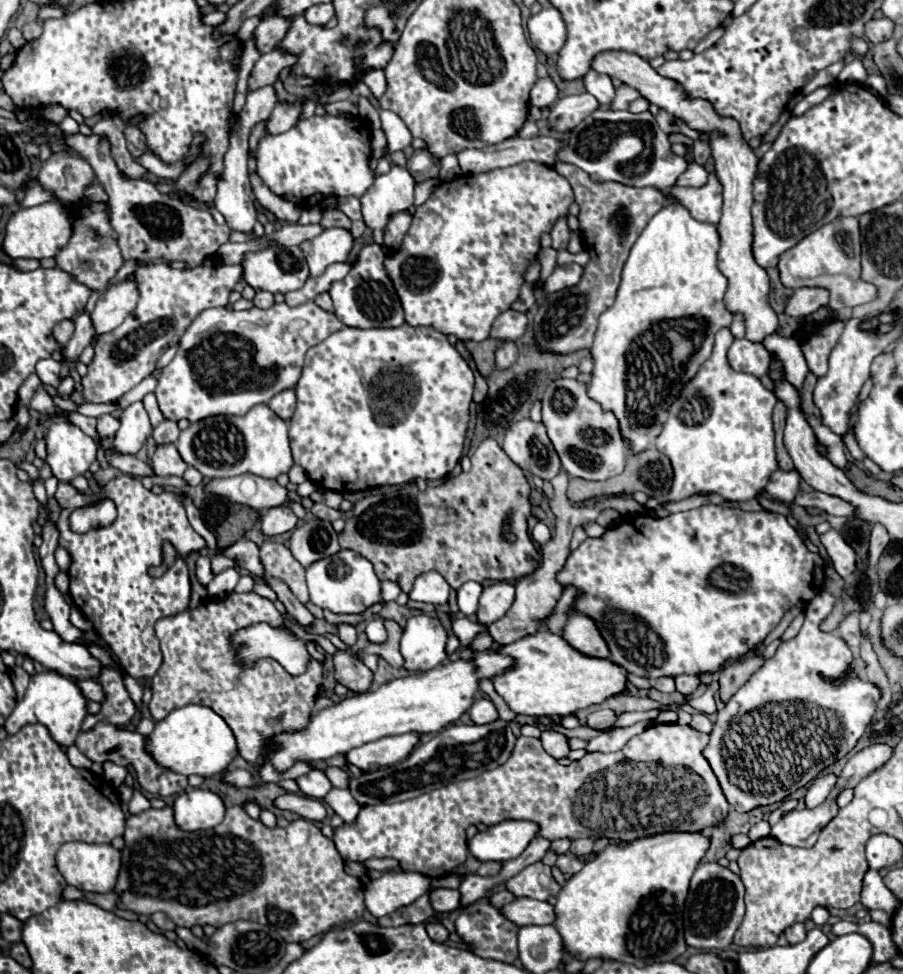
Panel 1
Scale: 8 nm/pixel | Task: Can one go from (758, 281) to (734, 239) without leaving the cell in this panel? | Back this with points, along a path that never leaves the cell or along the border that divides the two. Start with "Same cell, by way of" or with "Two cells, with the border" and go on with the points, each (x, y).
Same cell, by way of (757, 278)

